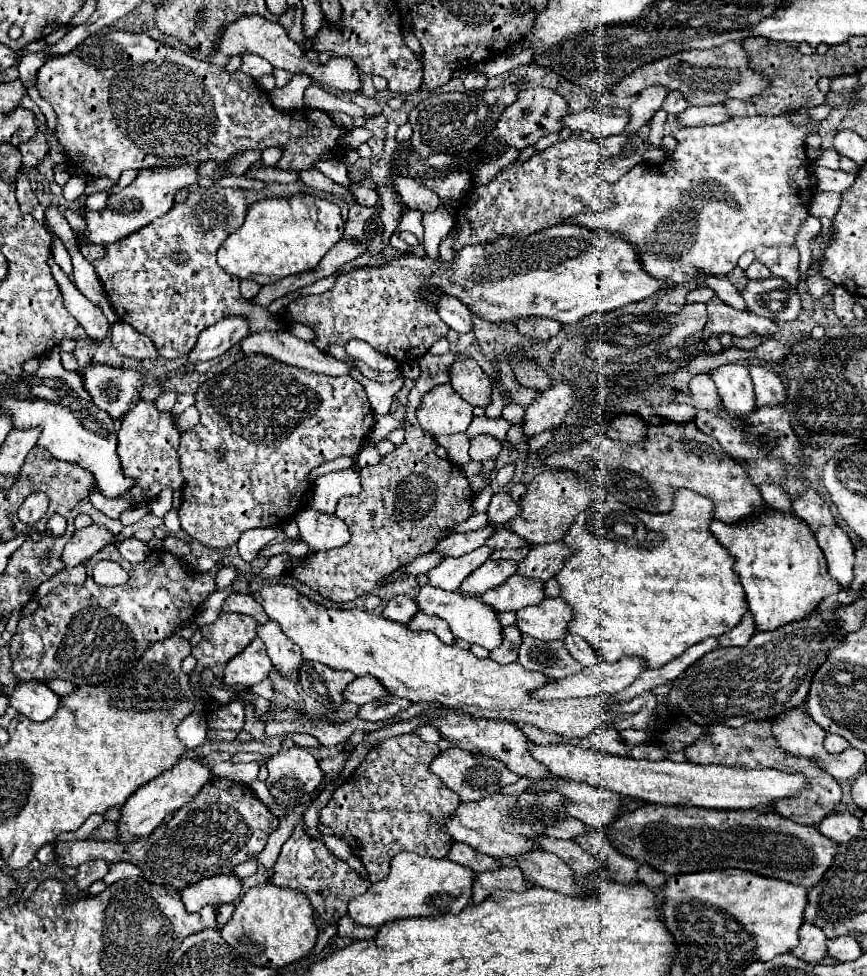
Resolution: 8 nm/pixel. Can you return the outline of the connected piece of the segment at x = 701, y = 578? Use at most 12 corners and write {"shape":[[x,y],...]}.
{"shape":[[714,503],[580,513],[568,631],[660,669],[748,611]]}

